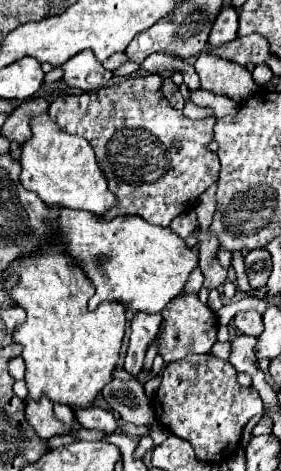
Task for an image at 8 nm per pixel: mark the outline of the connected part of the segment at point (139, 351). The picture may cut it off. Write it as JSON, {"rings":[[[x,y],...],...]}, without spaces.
{"rings":[[[137,312],[131,320],[131,342],[125,356],[125,370],[131,376],[137,376],[143,366],[143,358],[147,352],[147,346],[155,340],[161,326],[161,314],[145,314]]]}

